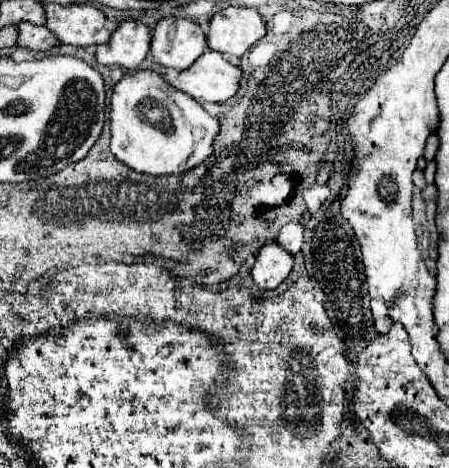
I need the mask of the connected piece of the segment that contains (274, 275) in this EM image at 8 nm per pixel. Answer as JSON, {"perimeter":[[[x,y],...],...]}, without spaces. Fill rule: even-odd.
{"perimeter":[[[268,243],[258,251],[250,275],[258,289],[270,291],[276,289],[290,275],[292,263],[294,259],[290,253],[286,253],[278,243]]]}

